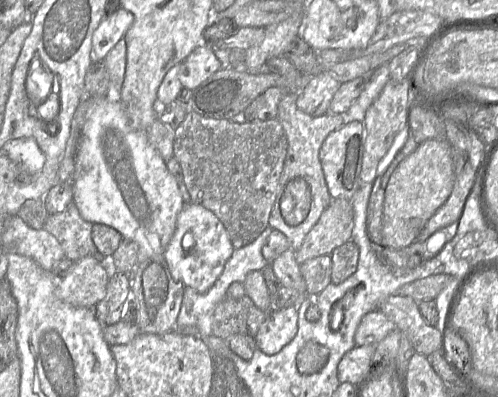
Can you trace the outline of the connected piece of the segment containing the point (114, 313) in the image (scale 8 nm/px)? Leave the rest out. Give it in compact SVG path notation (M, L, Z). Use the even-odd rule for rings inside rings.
M111 257L102 260L110 278L104 298L95 305L95 315L103 326L119 322L122 319L123 307L131 294L131 277L118 272Z

